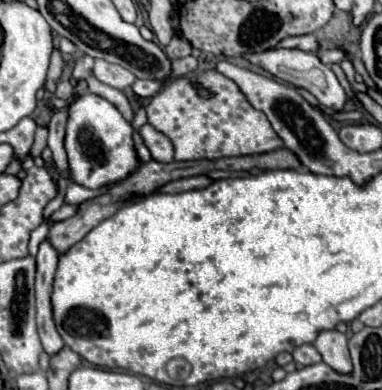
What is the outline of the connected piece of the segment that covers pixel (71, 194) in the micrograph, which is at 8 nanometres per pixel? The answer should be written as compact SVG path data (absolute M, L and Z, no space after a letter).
M70 182L68 188L66 188L66 202L68 202L68 204L82 204L84 200L92 200L92 198L96 198L96 196L102 196L106 190L108 190L108 186L90 190L90 188L84 188L84 186L80 186L80 184Z

